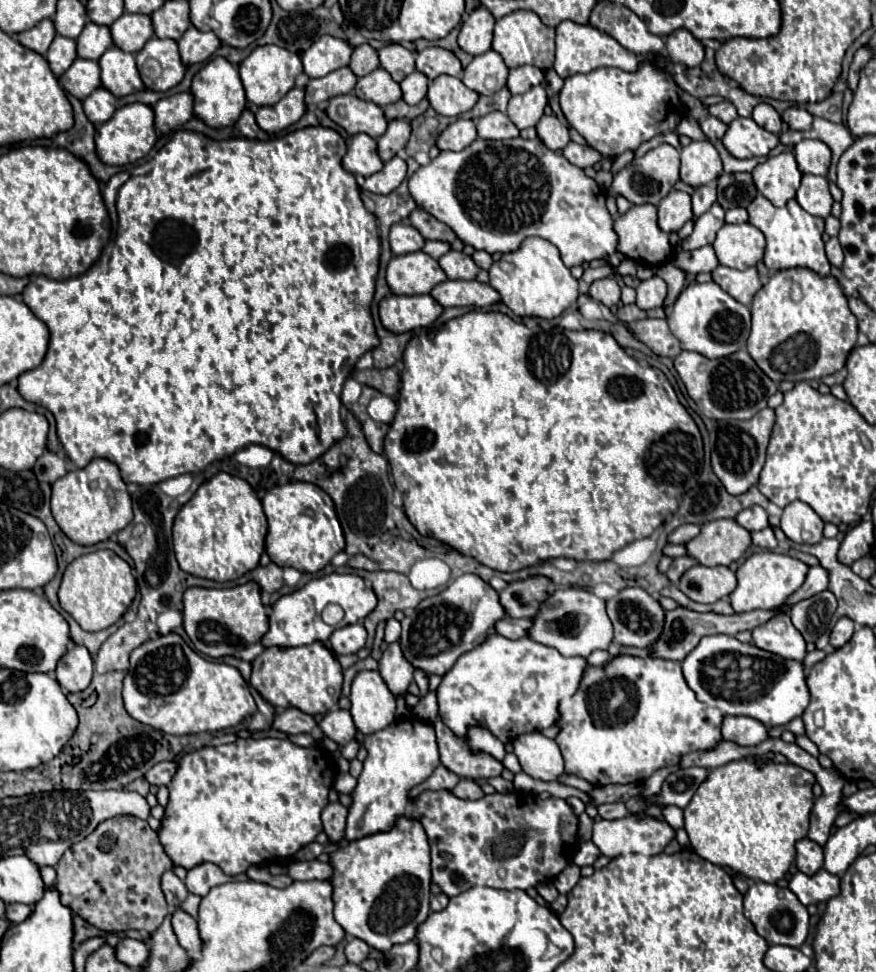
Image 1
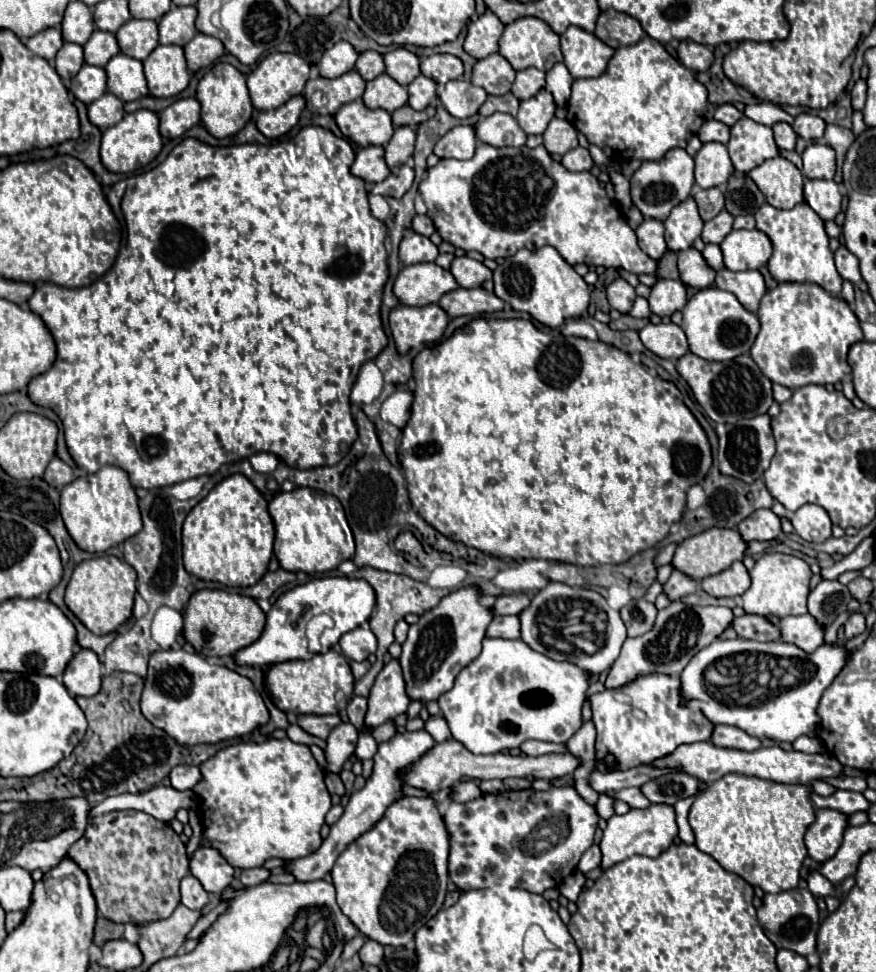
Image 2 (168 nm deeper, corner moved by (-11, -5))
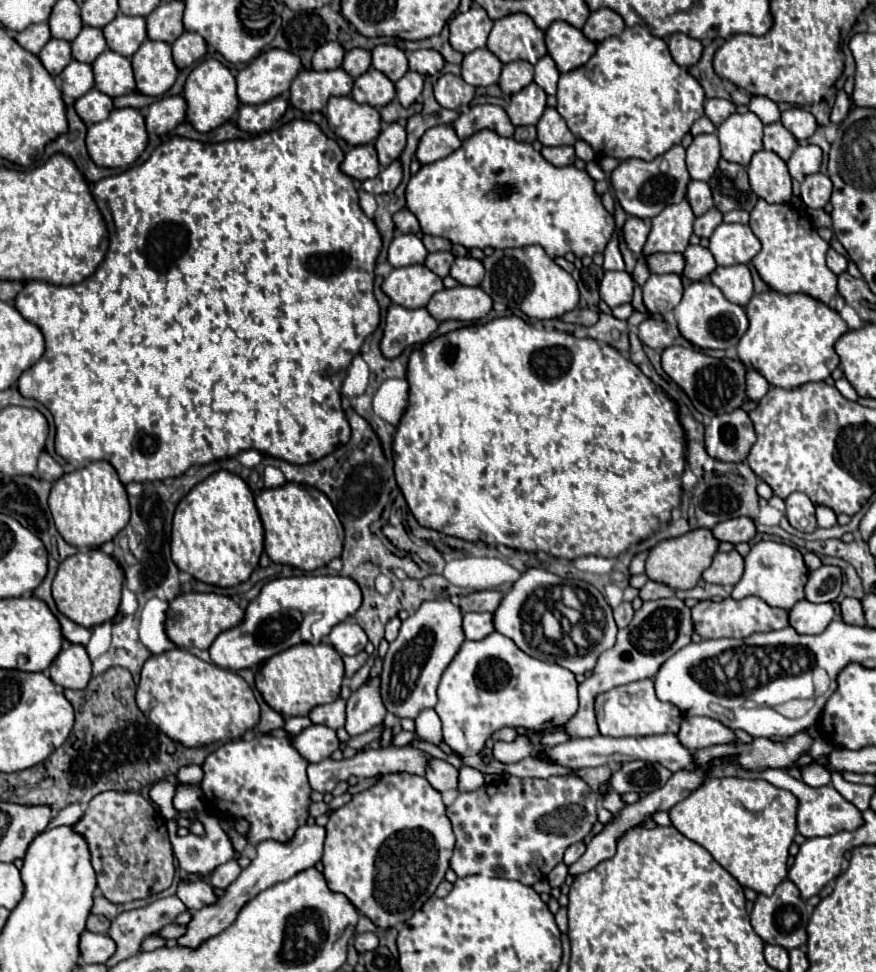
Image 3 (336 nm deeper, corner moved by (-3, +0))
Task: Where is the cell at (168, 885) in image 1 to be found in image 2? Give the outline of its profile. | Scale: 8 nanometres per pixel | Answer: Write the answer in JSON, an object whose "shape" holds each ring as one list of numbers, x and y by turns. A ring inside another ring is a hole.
{"shape":[[186,876,180,884,182,892,182,904,190,910,202,910,210,898,210,894,202,888,202,884,194,876]]}

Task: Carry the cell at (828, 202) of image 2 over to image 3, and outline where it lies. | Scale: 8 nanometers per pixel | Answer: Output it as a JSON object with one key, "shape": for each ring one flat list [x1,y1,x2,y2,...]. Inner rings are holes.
{"shape":[[824,173,808,175,800,185,800,197,810,209,820,209,830,201,832,195,832,181]]}

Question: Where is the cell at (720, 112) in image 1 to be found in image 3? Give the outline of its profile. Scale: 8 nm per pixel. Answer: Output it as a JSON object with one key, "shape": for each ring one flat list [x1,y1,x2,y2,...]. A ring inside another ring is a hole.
{"shape":[[706,99,704,111,708,119,718,127,726,117,730,117,736,111,736,105,728,99]]}

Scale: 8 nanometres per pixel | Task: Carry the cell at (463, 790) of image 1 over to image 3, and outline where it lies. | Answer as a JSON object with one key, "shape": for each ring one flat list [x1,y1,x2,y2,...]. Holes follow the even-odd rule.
{"shape":[[430,759,426,769,426,779,440,793,458,789,458,769,454,769,450,763,442,759]]}

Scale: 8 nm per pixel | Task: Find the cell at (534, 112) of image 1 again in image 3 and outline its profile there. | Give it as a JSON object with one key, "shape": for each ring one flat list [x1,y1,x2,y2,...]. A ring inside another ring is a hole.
{"shape":[[530,83,522,91,512,95,512,101,506,109,510,121,520,125,536,125,546,109,546,93,536,83]]}

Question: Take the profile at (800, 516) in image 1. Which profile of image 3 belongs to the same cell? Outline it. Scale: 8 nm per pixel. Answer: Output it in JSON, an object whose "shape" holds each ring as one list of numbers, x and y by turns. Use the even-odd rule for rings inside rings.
{"shape":[[792,493,786,499,786,519,802,533,812,533,816,525,816,507,804,493]]}

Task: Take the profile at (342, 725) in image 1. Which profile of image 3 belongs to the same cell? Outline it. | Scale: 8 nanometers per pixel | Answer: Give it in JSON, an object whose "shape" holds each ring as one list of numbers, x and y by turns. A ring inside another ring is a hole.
{"shape":[[310,725,298,737,292,739,292,745,308,763,318,763,330,757,336,749,340,749,336,731,324,725]]}

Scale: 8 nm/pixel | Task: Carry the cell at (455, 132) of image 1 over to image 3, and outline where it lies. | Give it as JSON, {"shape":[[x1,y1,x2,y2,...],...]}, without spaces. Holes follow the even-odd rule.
{"shape":[[444,125,444,127,432,127,432,131,426,131,424,137,420,139,416,157,422,165,434,163,442,157,448,157,450,153,454,153,458,147,462,145,460,137,456,135,452,125]]}

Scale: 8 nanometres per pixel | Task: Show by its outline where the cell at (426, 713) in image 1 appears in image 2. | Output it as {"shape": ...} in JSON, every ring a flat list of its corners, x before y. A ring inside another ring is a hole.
{"shape":[[442,716,430,718,430,720,426,722,424,730,426,730,436,742,446,742,446,740,452,738,452,734,450,734,450,730,448,730,448,724,446,724,446,720,444,720]]}

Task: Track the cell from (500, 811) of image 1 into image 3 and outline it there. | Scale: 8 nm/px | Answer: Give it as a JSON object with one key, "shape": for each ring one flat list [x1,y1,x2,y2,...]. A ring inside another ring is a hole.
{"shape":[[574,775,550,779,510,777,508,781,488,783,476,791,460,793,456,801,446,807,446,815,456,835,456,847,450,859,450,867,458,877,488,875,534,885,536,881,546,879,548,873,558,863,562,863,562,855,572,843,582,841,590,833,592,825,596,823,596,801,598,795,590,789,590,785]]}

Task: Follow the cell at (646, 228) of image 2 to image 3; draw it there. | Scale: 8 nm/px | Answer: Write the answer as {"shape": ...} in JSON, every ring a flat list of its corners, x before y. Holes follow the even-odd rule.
{"shape":[[630,217,630,219,624,223,624,239,626,239,628,249,630,249,634,255,640,255,640,253,642,253,648,235,650,235,650,227,648,227,648,223,646,223,644,219]]}

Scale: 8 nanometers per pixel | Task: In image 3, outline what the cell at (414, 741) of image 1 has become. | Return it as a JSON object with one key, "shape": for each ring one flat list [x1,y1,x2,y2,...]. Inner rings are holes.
{"shape":[[302,825,296,831,296,835,294,835,294,839,290,843,278,843,278,841,272,841,272,839,262,841,256,847,256,859,240,873,240,877,224,891,224,895,218,897,216,903,212,903,212,907,192,911,192,921,188,923,188,931,186,931,184,937,178,939,178,945,198,947,208,937,214,937,220,931,224,931,228,925,232,925,238,911,242,909,242,905,248,903,252,897,256,897,260,891,264,891,266,887,274,885,278,881,286,881,286,879,294,877,300,871,306,871,306,869,314,867,322,859,322,853,324,853,324,835,326,835,324,827]]}

